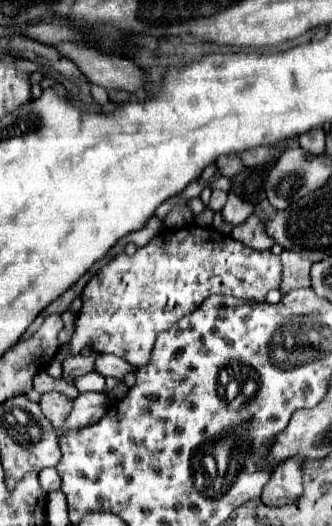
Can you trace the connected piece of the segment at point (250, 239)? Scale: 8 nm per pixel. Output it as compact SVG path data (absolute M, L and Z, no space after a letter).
M256 214L248 216L242 224L238 224L232 230L232 238L240 240L242 244L248 244L250 248L258 248L258 250L270 250L274 246L272 236L266 234L266 226Z

